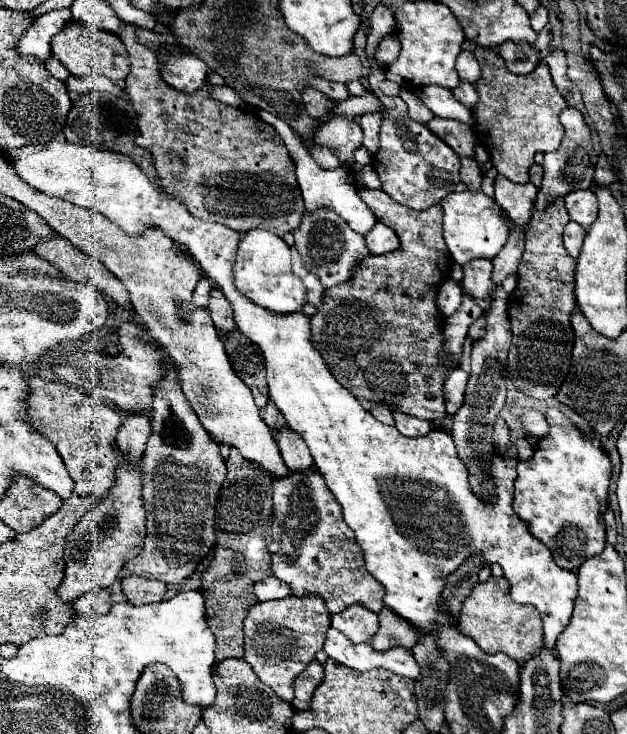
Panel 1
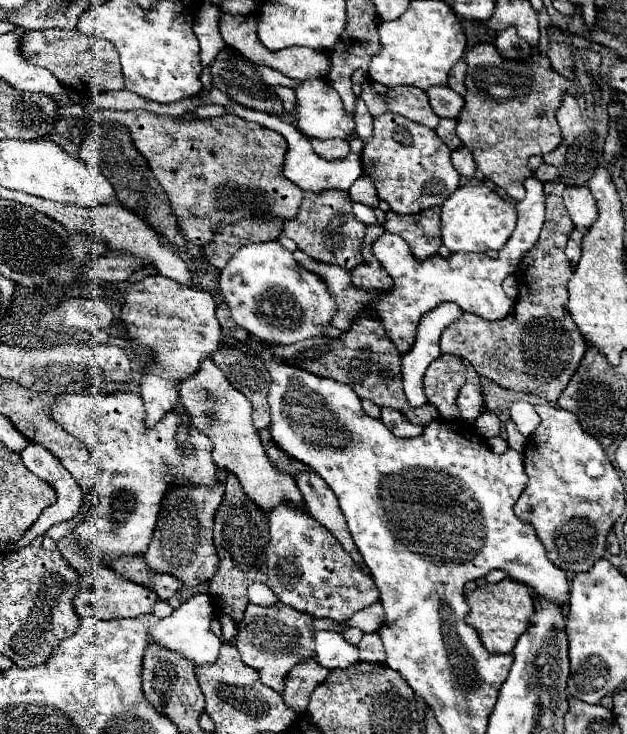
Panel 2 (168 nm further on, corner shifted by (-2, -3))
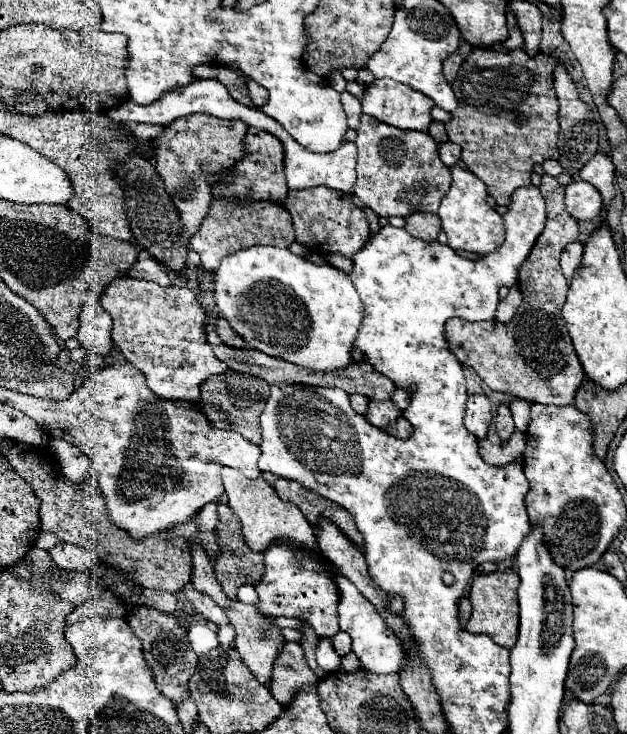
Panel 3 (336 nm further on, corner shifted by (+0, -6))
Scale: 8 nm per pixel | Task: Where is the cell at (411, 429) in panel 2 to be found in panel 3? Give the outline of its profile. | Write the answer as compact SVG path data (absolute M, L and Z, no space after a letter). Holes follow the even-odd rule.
M371 400L365 414L365 418L377 428L385 428L393 424L399 416L401 416L401 410L397 410L397 406L389 400Z

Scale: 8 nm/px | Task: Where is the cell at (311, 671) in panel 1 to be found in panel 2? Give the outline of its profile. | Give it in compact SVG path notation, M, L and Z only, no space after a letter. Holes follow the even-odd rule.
M315 659L291 669L283 691L283 701L287 703L287 707L291 707L297 713L303 713L307 709L309 695L315 691L319 683L327 679L327 673L329 669L321 667Z

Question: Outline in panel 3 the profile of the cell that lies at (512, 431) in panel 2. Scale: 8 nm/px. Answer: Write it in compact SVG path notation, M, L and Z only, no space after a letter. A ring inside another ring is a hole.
M501 404L497 408L497 414L495 414L495 426L497 426L497 434L501 440L509 440L515 426L513 426L513 418L511 418L511 412L509 412L509 406L507 404Z

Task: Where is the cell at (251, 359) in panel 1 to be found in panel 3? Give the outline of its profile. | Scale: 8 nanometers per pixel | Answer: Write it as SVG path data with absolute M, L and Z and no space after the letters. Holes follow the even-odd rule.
M227 372L227 376L211 376L201 384L201 400L209 406L221 410L235 432L243 434L249 442L261 444L259 416L269 398L269 384L265 380L253 380L253 376L241 376L241 372Z

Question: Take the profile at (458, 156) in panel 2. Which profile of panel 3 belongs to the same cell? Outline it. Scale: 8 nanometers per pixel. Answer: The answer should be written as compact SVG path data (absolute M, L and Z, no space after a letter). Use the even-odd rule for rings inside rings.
M443 142L439 144L439 158L443 160L445 166L453 166L459 162L461 156L461 146L453 144L453 142Z

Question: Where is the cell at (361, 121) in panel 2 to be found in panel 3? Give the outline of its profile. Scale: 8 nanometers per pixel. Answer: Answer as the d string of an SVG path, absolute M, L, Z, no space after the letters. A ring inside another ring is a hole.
M341 92L341 104L343 104L343 110L347 114L347 122L349 122L349 128L357 128L359 124L359 118L361 118L361 102L351 96L349 92Z

